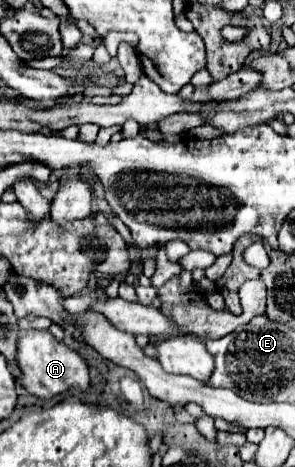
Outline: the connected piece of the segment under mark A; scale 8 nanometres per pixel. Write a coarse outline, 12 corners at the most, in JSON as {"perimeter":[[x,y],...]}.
{"perimeter":[[48,331],[18,341],[22,385],[38,399],[80,387],[86,361]]}

